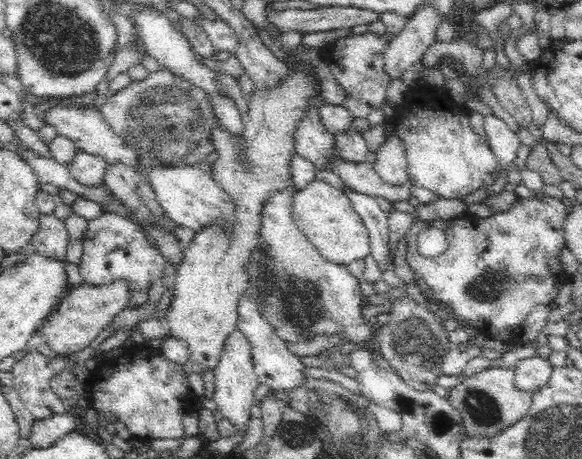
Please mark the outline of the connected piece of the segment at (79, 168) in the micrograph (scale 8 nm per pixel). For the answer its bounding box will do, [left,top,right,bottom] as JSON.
[68,150,107,189]

